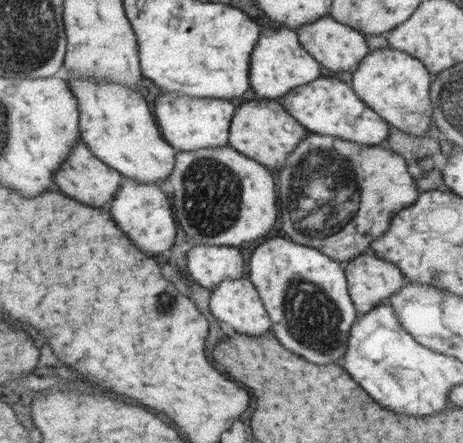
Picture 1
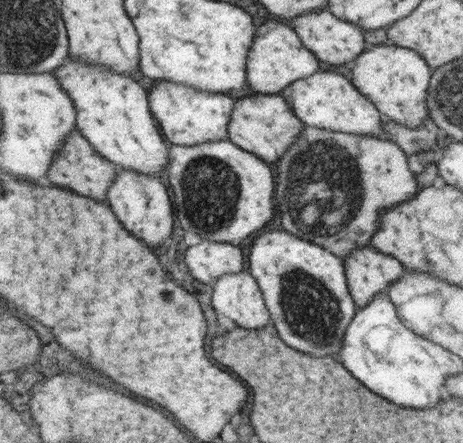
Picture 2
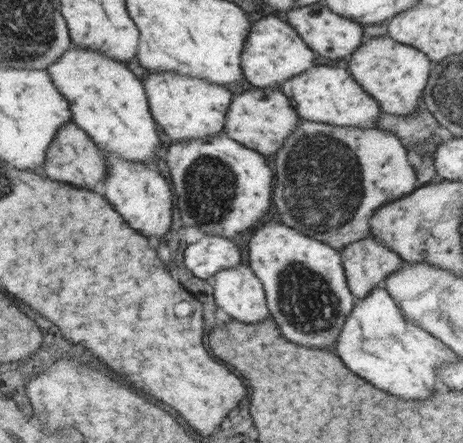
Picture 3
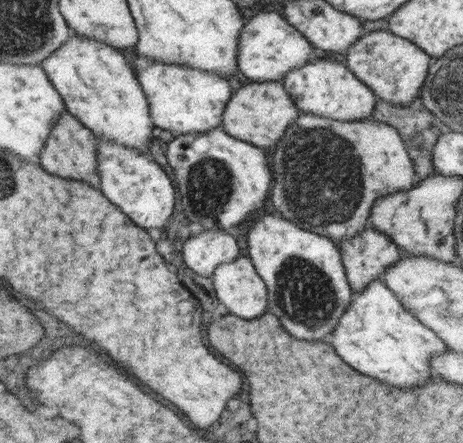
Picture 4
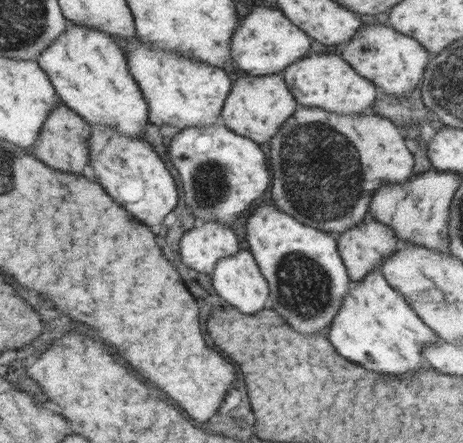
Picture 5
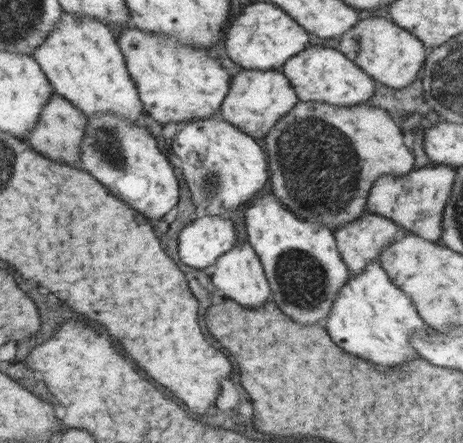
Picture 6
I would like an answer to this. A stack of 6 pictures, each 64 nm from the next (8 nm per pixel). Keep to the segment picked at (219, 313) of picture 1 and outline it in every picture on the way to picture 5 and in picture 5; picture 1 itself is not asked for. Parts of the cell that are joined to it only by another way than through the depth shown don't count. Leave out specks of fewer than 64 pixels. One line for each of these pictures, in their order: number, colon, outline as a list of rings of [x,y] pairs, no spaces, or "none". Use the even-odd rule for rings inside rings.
2: [[[249,272],[223,274],[211,284],[211,292],[211,308],[229,318],[235,328],[255,332],[271,324],[261,290]]]
3: [[[249,266],[223,268],[211,280],[213,300],[229,318],[243,324],[255,324],[269,318],[269,308],[261,282]]]
4: [[[249,258],[219,264],[211,276],[219,304],[245,320],[255,320],[269,310],[265,282],[257,276]]]
5: [[[239,250],[219,260],[211,280],[219,298],[241,314],[261,312],[269,302],[269,284],[259,274],[249,250]]]

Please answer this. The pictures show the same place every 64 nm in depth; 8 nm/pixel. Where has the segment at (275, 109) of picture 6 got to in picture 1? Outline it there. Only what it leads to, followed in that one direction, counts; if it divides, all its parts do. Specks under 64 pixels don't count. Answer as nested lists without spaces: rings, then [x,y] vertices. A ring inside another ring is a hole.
[[[257,98],[251,102],[241,102],[239,112],[231,120],[231,148],[239,150],[243,156],[263,164],[267,170],[279,170],[283,162],[295,152],[295,148],[305,140],[307,130],[283,110],[283,102],[277,98]]]

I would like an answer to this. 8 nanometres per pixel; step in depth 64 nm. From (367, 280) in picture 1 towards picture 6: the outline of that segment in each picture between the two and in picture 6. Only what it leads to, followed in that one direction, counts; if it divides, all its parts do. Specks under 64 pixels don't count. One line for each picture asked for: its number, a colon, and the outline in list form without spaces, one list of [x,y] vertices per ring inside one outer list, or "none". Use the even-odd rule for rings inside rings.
2: [[[373,246],[355,248],[343,258],[343,266],[349,294],[357,308],[365,308],[377,294],[385,294],[405,272],[399,260],[375,250]]]
3: [[[373,236],[351,242],[339,254],[343,258],[345,276],[355,300],[367,298],[377,286],[383,286],[383,282],[403,266],[403,258]]]
4: [[[367,228],[339,242],[337,248],[353,292],[363,292],[369,284],[379,280],[389,266],[401,260],[401,252],[391,238],[375,228]]]
5: [[[369,218],[367,224],[341,232],[337,236],[337,248],[345,262],[349,282],[361,282],[397,252],[399,238],[387,224]]]
6: [[[365,214],[333,230],[337,250],[349,268],[349,274],[363,272],[379,254],[395,242],[399,226],[385,216]]]

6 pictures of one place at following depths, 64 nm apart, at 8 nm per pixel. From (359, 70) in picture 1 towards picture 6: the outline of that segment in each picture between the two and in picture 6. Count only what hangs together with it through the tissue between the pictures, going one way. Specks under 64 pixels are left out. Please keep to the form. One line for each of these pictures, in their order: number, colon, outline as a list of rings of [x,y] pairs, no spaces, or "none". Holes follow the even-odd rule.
2: [[[391,44],[369,46],[367,52],[357,56],[357,60],[351,66],[353,86],[375,106],[375,110],[379,110],[379,116],[409,128],[417,128],[427,120],[425,94],[429,94],[429,76],[429,64],[423,62],[419,54]]]
3: [[[389,36],[367,38],[367,44],[363,44],[355,54],[351,54],[347,70],[351,72],[351,78],[355,78],[355,82],[375,100],[379,110],[391,116],[405,118],[415,114],[421,92],[425,92],[427,88],[429,58],[425,58],[419,50],[411,46],[393,42]]]
4: [[[387,30],[367,32],[363,40],[359,40],[355,46],[347,50],[345,56],[347,70],[351,70],[351,74],[355,74],[359,82],[367,84],[371,92],[375,92],[375,96],[385,100],[391,108],[407,108],[415,100],[419,88],[423,88],[423,84],[427,82],[425,80],[427,64],[429,64],[429,56],[423,54],[419,46],[413,46],[411,42]]]
5: [[[367,26],[359,30],[359,34],[347,42],[347,48],[343,48],[341,58],[351,64],[355,74],[367,78],[367,82],[373,82],[389,96],[409,96],[427,64],[427,52],[419,42],[387,26]]]
6: [[[387,18],[359,20],[355,28],[351,28],[347,34],[339,38],[337,48],[341,54],[347,54],[347,58],[351,58],[351,62],[355,62],[359,70],[363,70],[363,74],[367,74],[373,82],[379,82],[389,88],[411,86],[425,60],[425,52],[419,38],[413,36],[411,32],[405,32]]]

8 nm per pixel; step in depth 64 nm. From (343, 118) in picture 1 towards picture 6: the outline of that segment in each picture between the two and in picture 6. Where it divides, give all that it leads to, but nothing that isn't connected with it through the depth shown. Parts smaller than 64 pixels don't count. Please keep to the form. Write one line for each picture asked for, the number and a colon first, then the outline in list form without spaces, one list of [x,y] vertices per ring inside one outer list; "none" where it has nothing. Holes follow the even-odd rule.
2: [[[319,70],[317,74],[313,72],[311,78],[287,86],[281,96],[283,100],[287,100],[287,106],[291,106],[291,114],[295,114],[295,118],[299,118],[303,126],[377,138],[381,138],[383,134],[383,118],[379,116],[379,110],[375,110],[375,106],[353,86],[353,82],[331,70]]]
3: [[[313,66],[309,72],[287,80],[279,88],[295,106],[299,118],[309,122],[325,122],[333,126],[373,128],[379,120],[379,106],[375,100],[351,78],[345,70],[333,66]]]
4: [[[311,58],[303,68],[291,70],[281,84],[287,90],[287,94],[293,98],[299,112],[315,118],[331,118],[331,120],[343,120],[343,122],[365,120],[365,118],[371,118],[377,102],[375,92],[371,92],[367,84],[359,82],[359,78],[355,78],[355,74],[351,74],[351,70],[347,70],[345,64],[339,64],[333,58],[331,60]]]
5: [[[311,52],[303,60],[291,64],[281,76],[301,108],[315,108],[335,116],[357,116],[369,112],[375,102],[375,84],[355,74],[351,64],[347,64],[341,56]]]
6: [[[307,46],[299,56],[287,60],[285,68],[281,68],[287,82],[291,82],[299,102],[313,100],[315,104],[327,104],[331,108],[355,108],[367,104],[367,100],[375,94],[375,84],[347,54],[341,54],[331,48]]]

